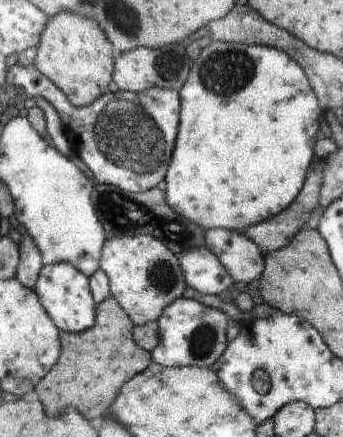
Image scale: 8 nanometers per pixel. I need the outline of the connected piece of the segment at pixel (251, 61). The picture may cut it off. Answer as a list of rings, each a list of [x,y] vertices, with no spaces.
[[[211,41],[210,46],[206,46],[196,57],[195,65],[192,66],[192,82],[188,82],[188,86],[184,86],[184,90],[180,89],[180,94],[184,94],[184,114],[180,114],[176,158],[172,158],[172,170],[168,170],[168,182],[165,182],[163,188],[167,195],[168,206],[206,230],[221,228],[240,233],[243,233],[248,226],[267,221],[287,209],[303,190],[304,178],[306,178],[306,172],[310,166],[310,158],[314,154],[312,146],[316,142],[316,130],[318,130],[316,118],[320,118],[320,104],[318,104],[319,100],[316,100],[312,89],[311,84],[308,84],[307,74],[303,67],[276,47]]]

